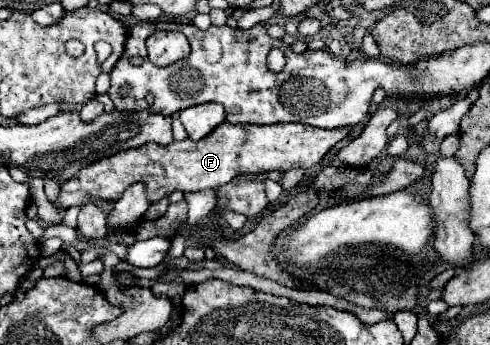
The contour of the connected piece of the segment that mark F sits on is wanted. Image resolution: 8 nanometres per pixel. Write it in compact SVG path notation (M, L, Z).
M222 122L212 134L194 142L190 138L182 142L172 142L160 146L148 142L138 148L118 152L114 156L92 162L82 168L74 178L66 180L60 186L60 196L54 202L56 208L84 206L92 200L116 202L124 190L136 182L146 186L150 202L158 202L164 196L170 196L174 190L198 192L206 188L218 188L240 174L260 174L268 170L286 172L292 168L312 168L316 166L330 148L348 136L350 128L314 128L306 124L272 124L272 126L254 126L254 124L228 124Z

